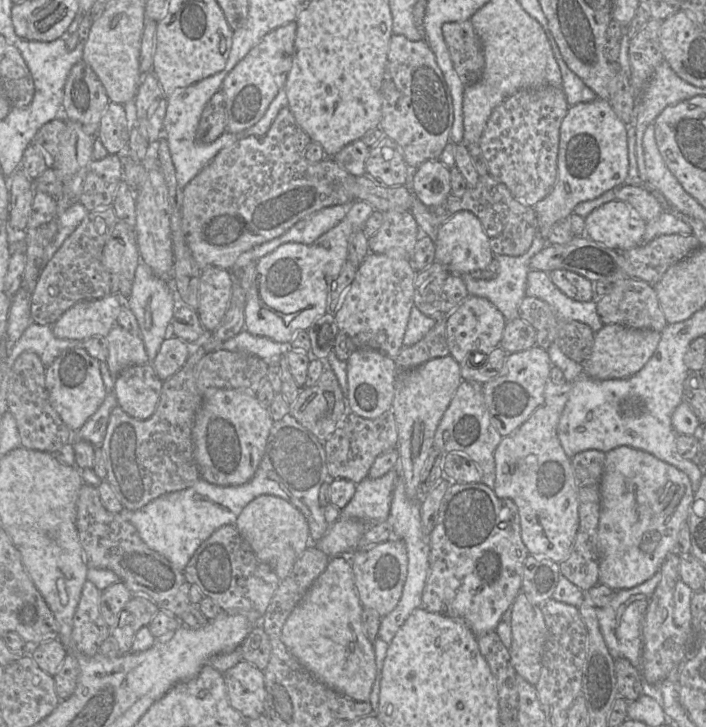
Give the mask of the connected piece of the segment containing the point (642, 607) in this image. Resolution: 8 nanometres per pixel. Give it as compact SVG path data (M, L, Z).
M658 571L647 581L629 589L617 590L612 600L604 607L597 608L597 619L605 643L612 658L625 658L641 673L642 662L642 625L651 597L661 581L662 574Z

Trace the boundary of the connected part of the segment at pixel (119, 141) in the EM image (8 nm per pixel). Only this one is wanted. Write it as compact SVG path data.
M109 102L103 113L98 136L109 154L125 150L130 134L130 124L124 104Z

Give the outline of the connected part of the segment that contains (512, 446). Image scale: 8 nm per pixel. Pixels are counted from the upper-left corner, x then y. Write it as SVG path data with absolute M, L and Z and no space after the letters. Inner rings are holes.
M548 379L543 403L511 435L502 437L494 451L495 470L492 482L494 493L499 498L511 499L517 506L521 539L529 554L551 559L558 564L569 557L579 528L579 500L571 458L564 452L557 434L558 423L569 399L570 390L570 383L566 381L555 383L552 379ZM527 456L533 456L535 463L520 465Z

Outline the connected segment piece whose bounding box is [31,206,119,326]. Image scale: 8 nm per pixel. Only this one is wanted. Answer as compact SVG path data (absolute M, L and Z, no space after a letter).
M112 206L89 211L45 265L31 299L32 322L53 325L76 303L119 293L118 280L103 264L103 248L118 218Z

